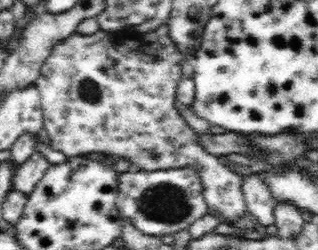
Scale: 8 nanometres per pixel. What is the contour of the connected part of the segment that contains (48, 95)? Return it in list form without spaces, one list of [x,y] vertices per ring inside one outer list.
[[[167,23],[147,33],[134,36],[99,29],[91,35],[81,35],[75,31],[56,45],[45,59],[34,87],[40,92],[43,109],[43,128],[49,137],[49,146],[63,152],[67,157],[91,154],[119,156],[131,162],[135,171],[153,172],[161,169],[183,169],[195,167],[204,184],[204,198],[208,209],[219,211],[230,224],[235,224],[247,214],[247,204],[243,195],[243,178],[228,169],[213,153],[207,153],[199,143],[193,128],[181,117],[175,102],[177,84],[183,76],[181,49],[169,37]]]

